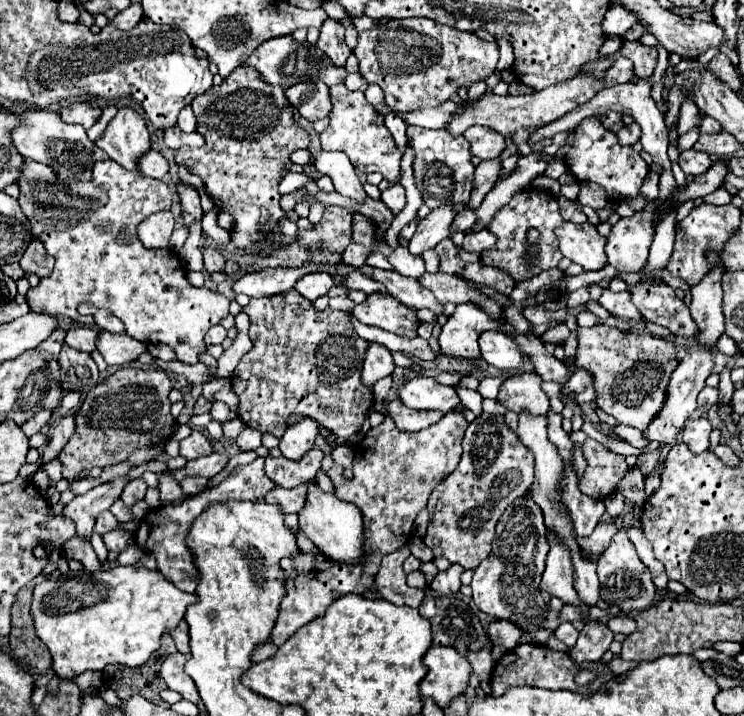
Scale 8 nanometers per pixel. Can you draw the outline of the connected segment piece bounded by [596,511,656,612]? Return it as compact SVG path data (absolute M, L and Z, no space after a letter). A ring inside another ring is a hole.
M627 511L622 517L623 528L612 538L610 546L602 552L602 556L598 558L598 578L600 578L600 598L604 602L608 602L610 606L618 606L622 612L636 612L636 610L644 610L648 606L654 604L654 596L656 596L656 586L652 584L650 578L650 570L642 564L642 560L636 556L636 550L632 546L632 542L628 540L627 531L636 521L633 511Z

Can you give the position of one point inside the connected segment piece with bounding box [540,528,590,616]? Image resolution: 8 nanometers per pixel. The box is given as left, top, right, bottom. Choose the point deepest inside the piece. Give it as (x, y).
(557, 579)

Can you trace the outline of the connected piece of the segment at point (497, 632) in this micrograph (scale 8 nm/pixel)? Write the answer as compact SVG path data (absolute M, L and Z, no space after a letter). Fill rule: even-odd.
M492 622L488 628L490 642L494 646L504 646L506 650L514 650L518 646L520 636L522 636L522 630L512 622Z

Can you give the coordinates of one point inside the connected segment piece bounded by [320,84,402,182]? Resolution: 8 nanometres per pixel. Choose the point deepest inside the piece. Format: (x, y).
(355, 129)

